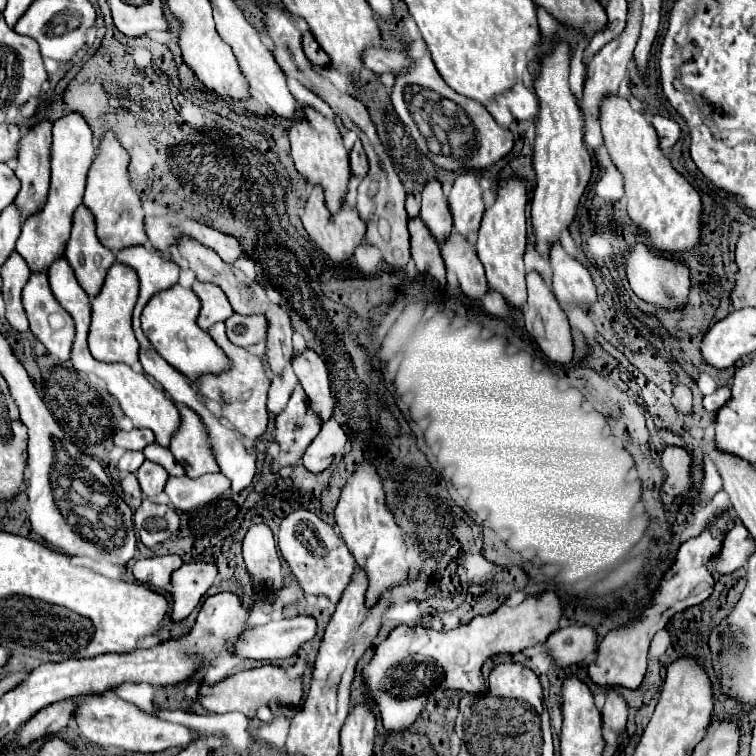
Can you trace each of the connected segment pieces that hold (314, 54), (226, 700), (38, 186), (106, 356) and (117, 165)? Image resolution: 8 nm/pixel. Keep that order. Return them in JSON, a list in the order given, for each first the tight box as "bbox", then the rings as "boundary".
[{"bbox":[302,32,328,68],"boundary":[[[304,32],[302,44],[304,44],[304,54],[308,56],[308,60],[312,64],[316,64],[318,68],[328,68],[328,54],[324,54],[324,50],[320,48],[320,44],[312,36],[312,32]]]},{"bbox":[198,666,302,718],"boundary":[[[262,666],[262,668],[238,672],[234,676],[228,676],[224,680],[216,682],[216,684],[200,682],[200,686],[198,686],[198,704],[210,712],[234,712],[234,710],[238,710],[238,712],[246,714],[248,718],[254,718],[256,710],[260,706],[268,706],[270,698],[276,698],[278,704],[294,704],[294,706],[300,704],[302,680],[300,678],[296,678],[296,680],[286,678],[284,668]]]},{"bbox":[14,122,52,218],"boundary":[[[40,122],[20,140],[16,176],[22,182],[22,190],[14,202],[22,218],[28,218],[44,208],[50,184],[50,134],[52,124]]]},{"bbox":[88,264,140,372],"boundary":[[[112,264],[106,282],[96,298],[92,298],[92,326],[88,334],[88,346],[96,360],[100,362],[122,362],[132,370],[140,372],[138,362],[138,340],[132,332],[132,308],[138,298],[138,276],[132,268],[122,264]]]},{"bbox":[82,132,150,250],"boundary":[[[106,132],[100,146],[98,154],[94,160],[92,170],[88,172],[88,182],[86,182],[86,194],[82,204],[92,210],[94,222],[96,222],[96,236],[98,240],[110,248],[110,250],[122,250],[128,246],[148,246],[150,242],[144,232],[144,210],[138,194],[130,186],[128,180],[128,160],[130,156],[126,150],[120,146],[116,136],[112,132]]]}]

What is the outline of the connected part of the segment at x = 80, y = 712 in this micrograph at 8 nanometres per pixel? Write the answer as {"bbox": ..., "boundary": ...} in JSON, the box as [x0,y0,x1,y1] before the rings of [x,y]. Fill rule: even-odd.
{"bbox":[74,692,200,752],"boundary":[[[114,692],[78,696],[76,702],[80,702],[80,706],[76,706],[74,718],[76,718],[76,724],[82,732],[82,736],[88,742],[98,744],[102,748],[116,746],[116,748],[122,748],[128,752],[160,752],[166,748],[184,748],[190,742],[194,742],[196,738],[200,738],[200,732],[190,730],[182,724],[164,722],[148,712],[142,712],[134,704],[120,700]]]}

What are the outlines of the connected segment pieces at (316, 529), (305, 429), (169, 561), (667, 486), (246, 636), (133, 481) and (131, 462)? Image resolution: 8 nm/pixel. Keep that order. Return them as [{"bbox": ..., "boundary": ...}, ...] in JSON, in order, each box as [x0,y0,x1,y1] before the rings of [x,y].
[{"bbox":[278,510,356,604],"boundary":[[[296,510],[288,514],[278,530],[278,548],[286,564],[290,566],[296,582],[302,586],[308,596],[326,596],[330,602],[338,604],[342,592],[346,590],[352,574],[356,570],[356,562],[344,540],[328,526],[322,518],[318,518],[310,510]]]},{"bbox":[270,386,320,474],"boundary":[[[296,386],[286,410],[276,416],[276,444],[280,446],[280,452],[272,460],[270,472],[280,474],[284,468],[296,466],[318,432],[320,420],[308,408],[308,398],[302,386]]]},{"bbox":[134,554,184,590],"boundary":[[[168,554],[168,556],[154,556],[154,558],[146,558],[146,560],[138,560],[134,564],[134,578],[140,584],[146,586],[154,586],[160,590],[168,590],[170,586],[170,574],[180,568],[184,562],[180,556],[176,554]]]},{"bbox":[660,446,692,496],"boundary":[[[666,446],[660,456],[662,468],[666,472],[666,480],[662,482],[660,490],[668,496],[686,494],[690,488],[690,466],[692,456],[678,446]]]},{"bbox":[232,616,316,660],"boundary":[[[296,616],[288,620],[270,620],[262,626],[248,626],[234,642],[232,654],[252,660],[276,660],[296,654],[300,644],[312,640],[316,620]]]},{"bbox":[120,474,142,498],"boundary":[[[126,474],[122,476],[122,482],[120,482],[124,494],[132,496],[132,498],[140,498],[142,496],[142,490],[140,490],[140,484],[138,484],[138,478],[134,474]]]},{"bbox":[116,452,144,472],"boundary":[[[124,452],[124,456],[118,460],[116,466],[120,472],[136,472],[142,462],[144,462],[142,452]]]}]

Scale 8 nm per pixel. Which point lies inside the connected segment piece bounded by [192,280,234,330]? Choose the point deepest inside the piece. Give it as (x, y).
(215, 308)

